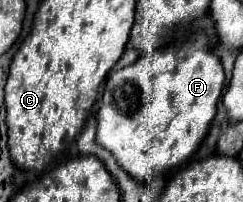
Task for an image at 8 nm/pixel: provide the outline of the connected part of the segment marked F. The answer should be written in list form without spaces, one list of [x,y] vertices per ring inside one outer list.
[[[199,31],[185,43],[157,49],[151,55],[141,55],[135,63],[115,71],[103,85],[99,113],[99,125],[95,141],[105,147],[131,177],[149,179],[155,173],[163,173],[183,163],[203,141],[207,129],[215,117],[217,101],[223,91],[225,73],[219,57],[209,47],[209,37]]]

